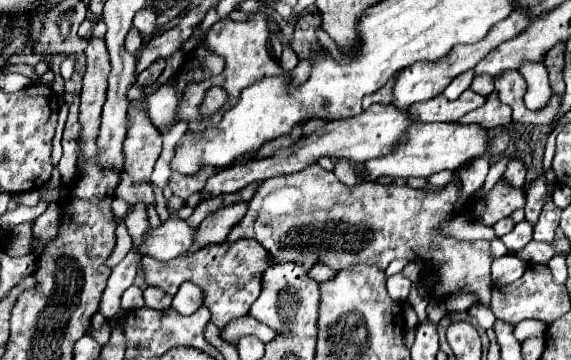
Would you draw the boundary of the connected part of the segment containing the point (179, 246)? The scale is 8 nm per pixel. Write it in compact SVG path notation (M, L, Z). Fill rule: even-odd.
M169 219L157 229L145 233L143 243L139 245L139 255L151 255L159 261L169 261L183 255L193 243L195 229L191 229L183 219Z

